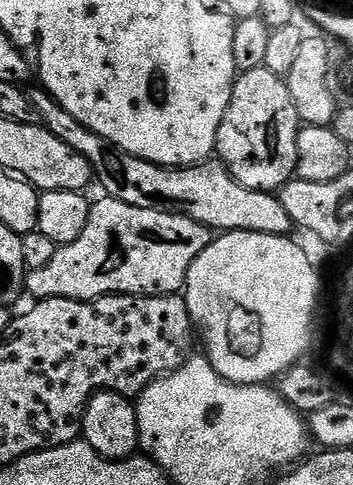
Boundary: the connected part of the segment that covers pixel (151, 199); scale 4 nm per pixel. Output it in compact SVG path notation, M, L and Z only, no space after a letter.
M32 89L28 91L28 96L46 130L54 133L58 141L70 145L74 153L82 153L82 157L86 157L95 182L104 186L103 194L107 198L134 205L138 209L173 211L175 215L190 217L216 233L253 231L267 235L293 234L292 218L290 213L286 213L286 205L282 205L279 194L246 189L246 185L239 183L223 163L205 161L192 167L163 167L139 159L98 137L98 133L86 129L82 121L74 121L74 117L70 117L70 113L66 113L66 109L62 109L62 105L58 105L58 101L54 101L47 91Z

